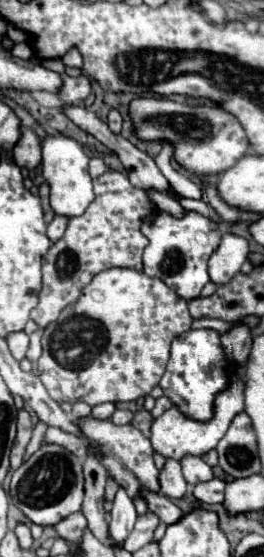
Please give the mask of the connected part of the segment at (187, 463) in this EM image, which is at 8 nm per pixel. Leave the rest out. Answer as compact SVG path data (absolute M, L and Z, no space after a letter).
M186 455L182 461L182 471L184 471L184 479L192 485L196 483L202 483L202 481L210 481L214 479L212 475L212 469L200 459L200 457L192 457L192 455Z

